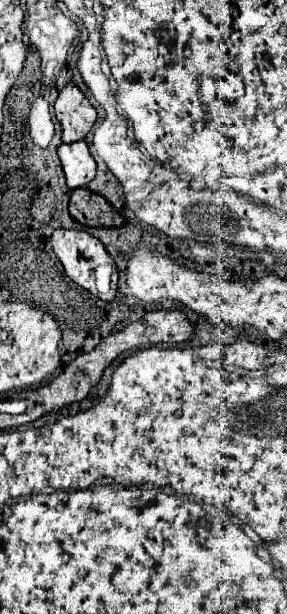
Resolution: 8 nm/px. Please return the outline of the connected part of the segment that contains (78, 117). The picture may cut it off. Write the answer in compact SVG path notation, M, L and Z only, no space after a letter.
M69 82L55 102L55 116L63 128L63 142L83 140L97 120L97 112L85 94Z

